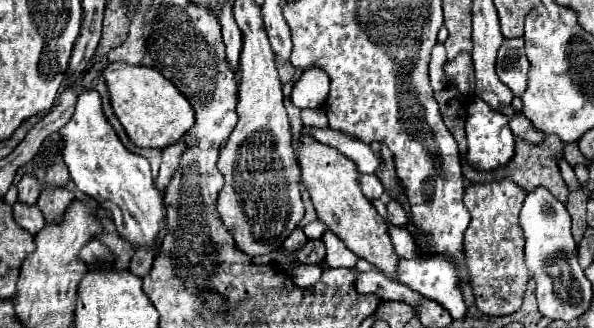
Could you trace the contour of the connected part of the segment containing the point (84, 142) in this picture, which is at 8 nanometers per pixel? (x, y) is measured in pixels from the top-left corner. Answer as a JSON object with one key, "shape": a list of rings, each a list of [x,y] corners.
{"shape":[[[84,90],[78,96],[76,112],[60,134],[64,138],[64,162],[76,188],[92,196],[100,208],[112,214],[116,230],[126,242],[134,248],[158,252],[158,232],[166,218],[162,192],[154,184],[148,160],[128,152],[104,118],[100,94],[96,90]]]}

